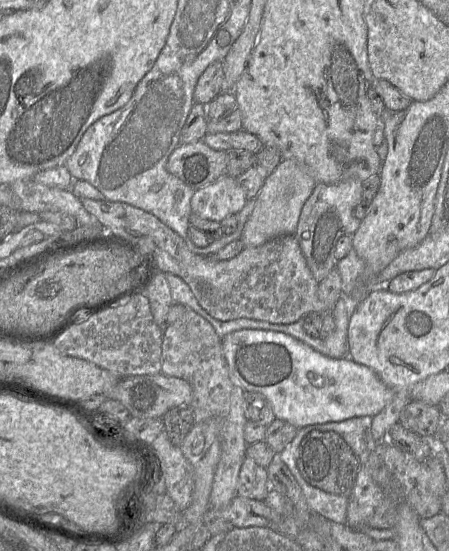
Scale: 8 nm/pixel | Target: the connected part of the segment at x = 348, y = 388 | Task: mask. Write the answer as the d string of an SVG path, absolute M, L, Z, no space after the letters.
M243 329L222 338L223 354L231 381L244 391L257 392L270 402L275 418L298 429L328 422L340 422L355 417L373 417L391 401L392 391L377 374L351 358L333 359L315 351L296 338L275 331Z

